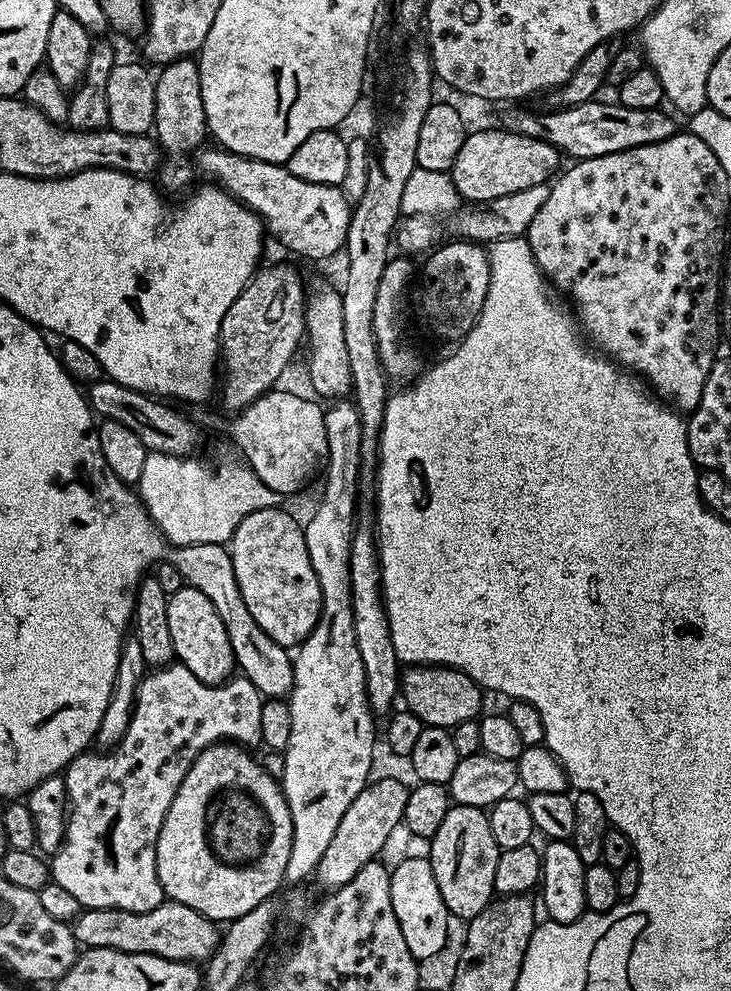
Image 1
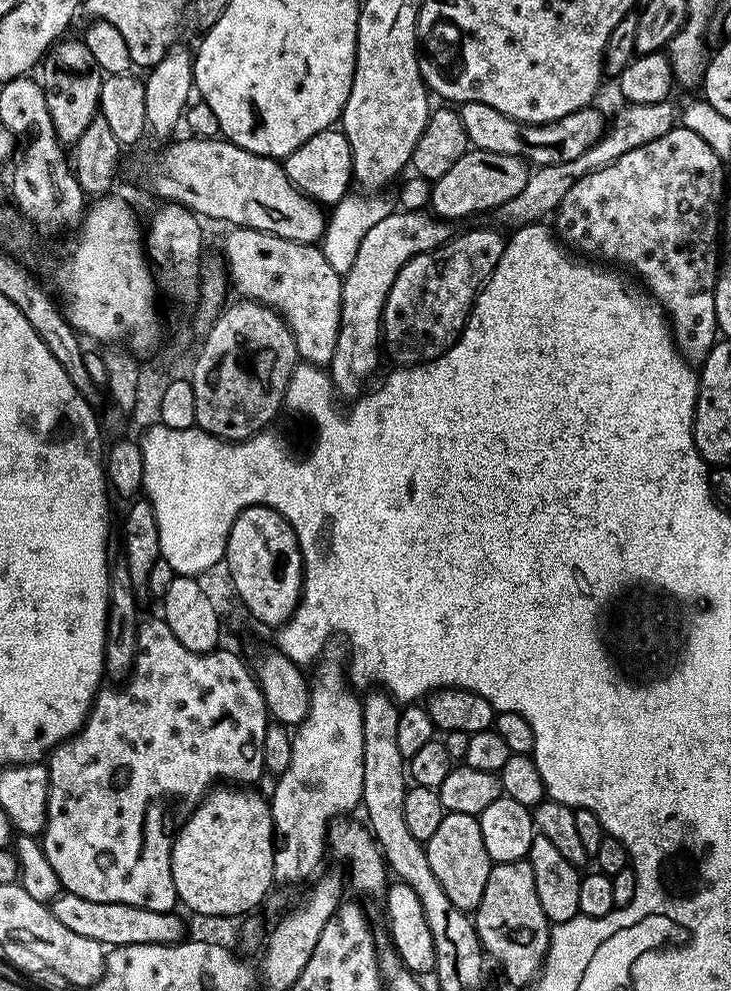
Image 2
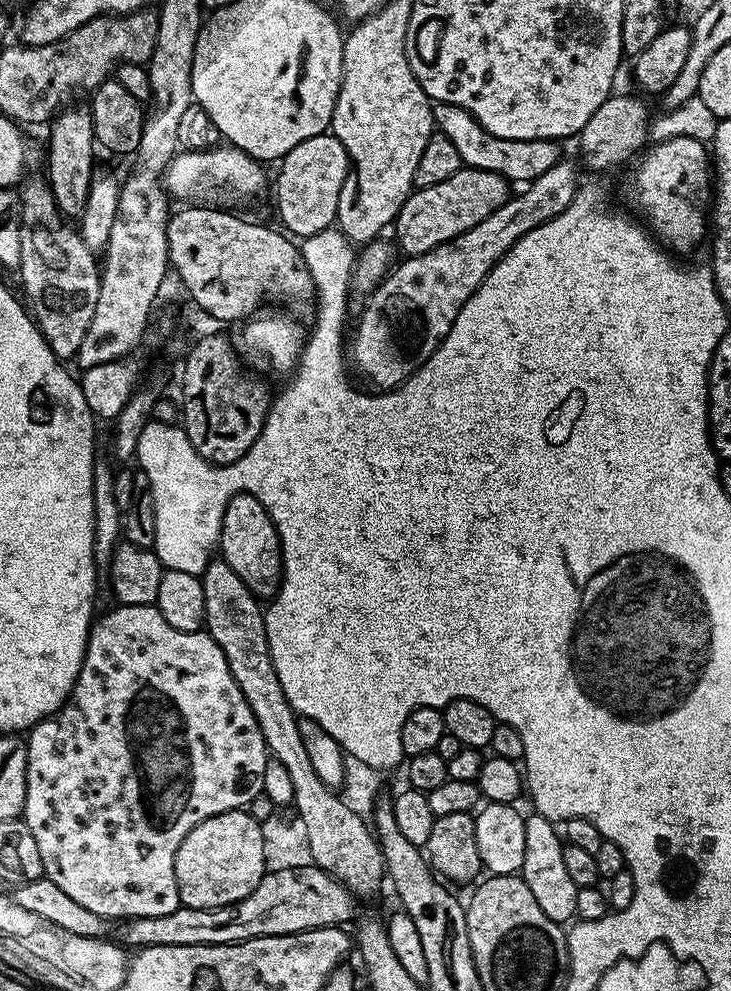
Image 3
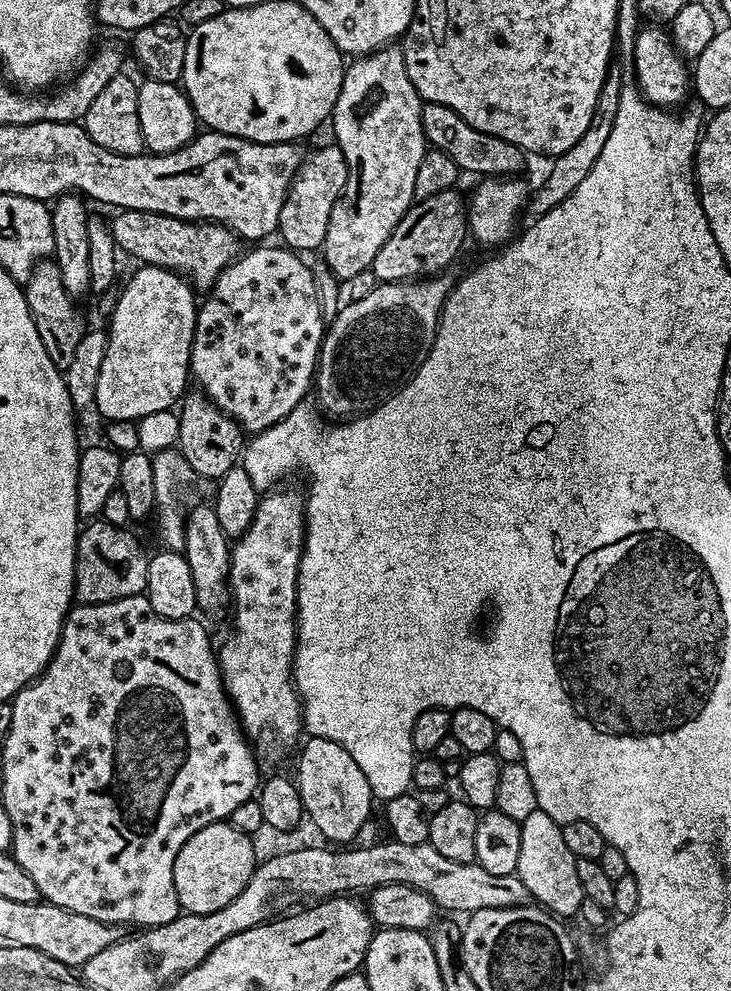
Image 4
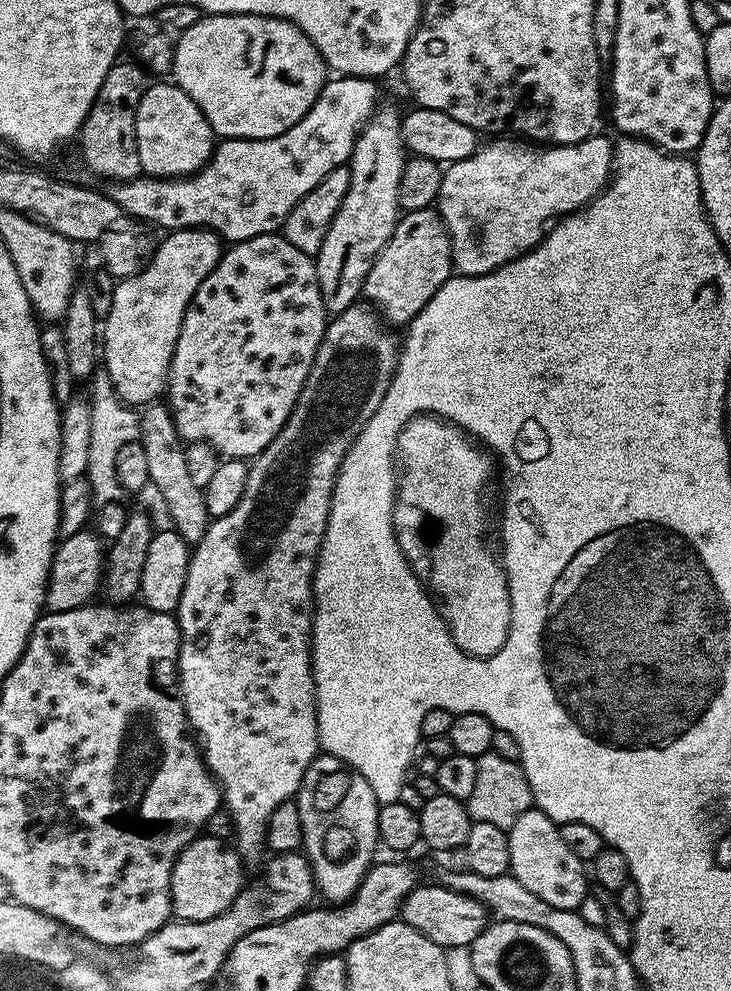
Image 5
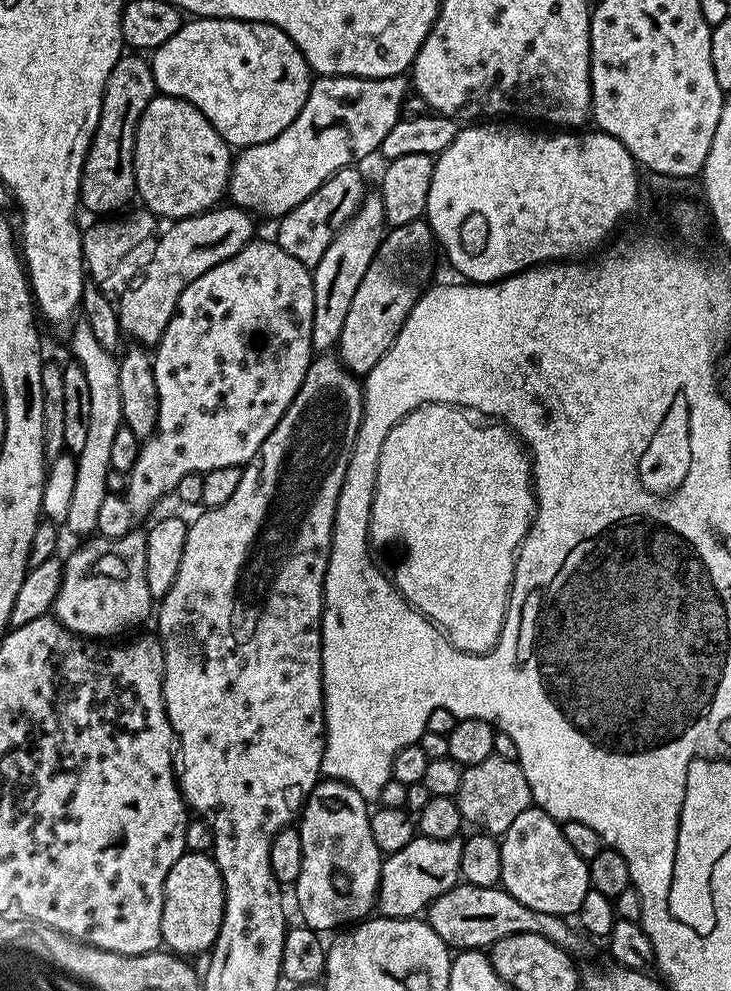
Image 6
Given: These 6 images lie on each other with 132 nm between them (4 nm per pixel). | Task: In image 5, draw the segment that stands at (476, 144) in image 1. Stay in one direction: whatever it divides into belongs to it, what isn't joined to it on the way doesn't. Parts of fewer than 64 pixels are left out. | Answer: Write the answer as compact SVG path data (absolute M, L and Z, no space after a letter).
M431 207L404 212L386 246L376 255L370 274L366 274L362 296L389 325L407 326L453 272L450 234L439 211Z

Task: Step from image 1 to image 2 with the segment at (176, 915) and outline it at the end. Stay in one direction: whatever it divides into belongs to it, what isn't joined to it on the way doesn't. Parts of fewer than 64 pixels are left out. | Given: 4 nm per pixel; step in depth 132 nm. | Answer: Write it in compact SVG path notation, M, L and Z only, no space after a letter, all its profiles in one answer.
M61 891L60 895L50 905L54 918L62 922L74 934L82 934L82 938L94 938L94 942L105 946L118 944L178 944L185 939L184 920L176 916L175 911L159 912L158 910L142 910L138 906L126 906L118 902L90 902L90 898L78 898L78 894Z

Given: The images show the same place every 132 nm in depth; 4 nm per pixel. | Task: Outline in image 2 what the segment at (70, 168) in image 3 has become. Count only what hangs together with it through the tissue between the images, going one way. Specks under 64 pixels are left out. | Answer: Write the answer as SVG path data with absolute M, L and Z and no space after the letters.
M61 39L49 48L47 56L42 61L42 83L46 94L46 106L50 110L50 118L54 122L54 130L60 143L75 146L85 133L86 126L90 126L92 119L99 113L104 76L98 62L94 62L94 54L86 50L83 39L68 39Z

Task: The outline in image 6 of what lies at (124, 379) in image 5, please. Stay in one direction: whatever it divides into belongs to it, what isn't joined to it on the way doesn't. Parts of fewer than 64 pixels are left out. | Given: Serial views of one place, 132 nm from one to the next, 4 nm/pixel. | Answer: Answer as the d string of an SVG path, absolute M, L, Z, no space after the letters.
M217 206L197 216L188 216L167 225L168 229L159 233L156 249L146 262L139 276L128 283L128 287L118 296L120 330L129 341L144 346L155 346L162 338L170 318L176 313L178 298L190 282L202 278L206 270L234 258L254 239L253 217L243 208Z

